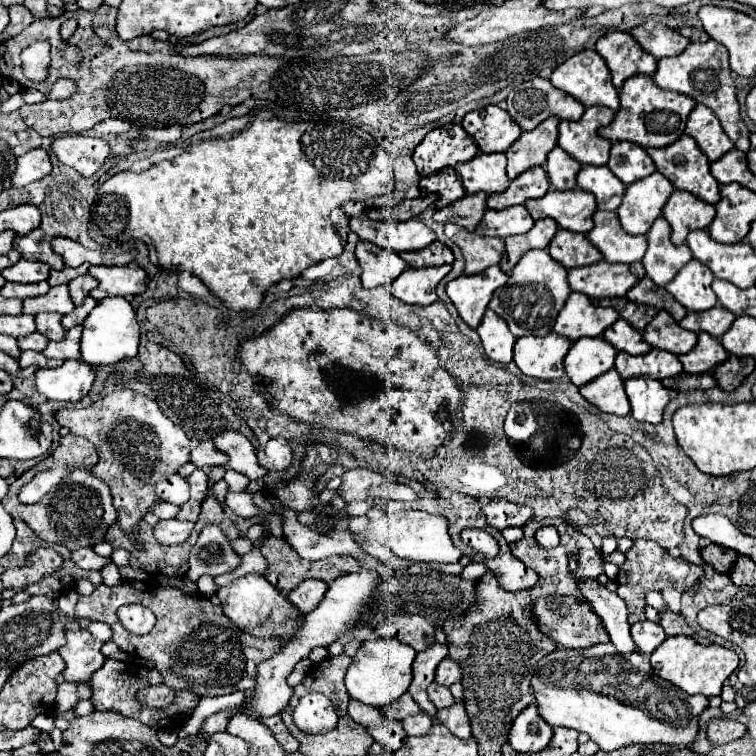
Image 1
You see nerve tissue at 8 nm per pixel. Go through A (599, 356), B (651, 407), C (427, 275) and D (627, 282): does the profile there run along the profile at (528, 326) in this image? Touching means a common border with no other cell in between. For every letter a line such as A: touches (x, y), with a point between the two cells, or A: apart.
A: apart
B: apart
C: apart
D: touches (568, 282)

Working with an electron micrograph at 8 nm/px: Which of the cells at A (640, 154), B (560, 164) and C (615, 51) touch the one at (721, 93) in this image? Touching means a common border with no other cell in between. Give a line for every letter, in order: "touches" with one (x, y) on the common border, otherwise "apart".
A: apart
B: apart
C: touches (656, 68)

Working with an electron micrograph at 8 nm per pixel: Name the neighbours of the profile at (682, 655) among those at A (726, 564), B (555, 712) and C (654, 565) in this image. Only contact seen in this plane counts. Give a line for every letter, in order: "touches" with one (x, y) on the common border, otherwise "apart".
A: apart
B: touches (671, 682)
C: apart

